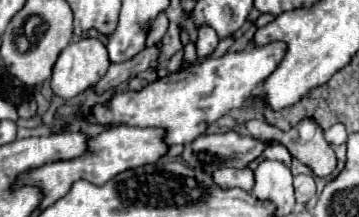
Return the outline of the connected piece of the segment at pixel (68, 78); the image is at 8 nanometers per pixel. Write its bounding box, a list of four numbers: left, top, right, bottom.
[50,38,110,100]

